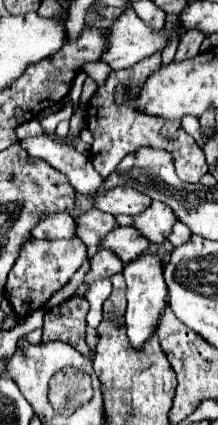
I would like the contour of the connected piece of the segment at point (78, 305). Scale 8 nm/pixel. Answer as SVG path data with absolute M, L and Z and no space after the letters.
M71 297L65 303L49 309L45 313L45 325L43 325L43 341L65 341L73 345L79 353L85 357L93 357L95 351L87 347L85 343L85 327L89 313L89 301L85 297Z

